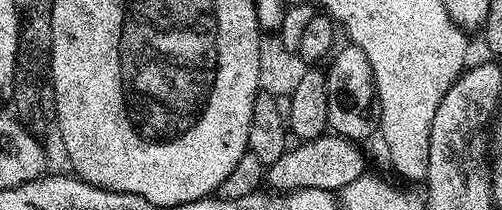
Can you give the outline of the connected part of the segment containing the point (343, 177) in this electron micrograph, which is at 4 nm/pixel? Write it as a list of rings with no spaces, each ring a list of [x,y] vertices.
[[[325,133],[317,139],[297,142],[267,168],[267,186],[279,192],[309,187],[339,193],[346,185],[350,185],[350,181],[358,181],[358,177],[365,174],[364,155],[360,152],[360,147],[359,142],[344,139],[335,133]]]

